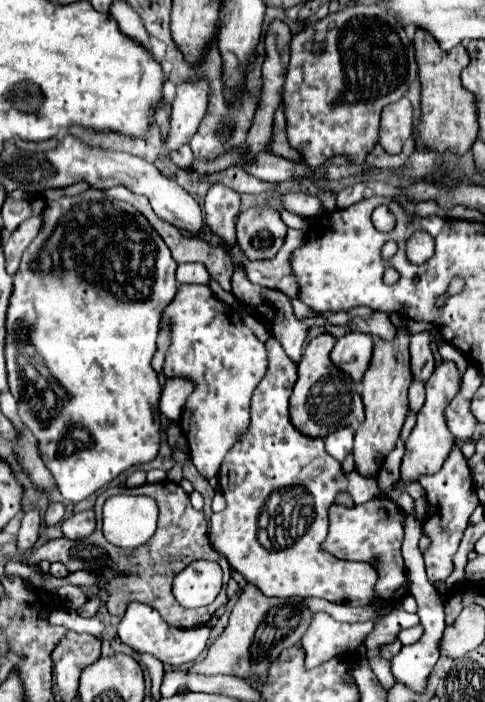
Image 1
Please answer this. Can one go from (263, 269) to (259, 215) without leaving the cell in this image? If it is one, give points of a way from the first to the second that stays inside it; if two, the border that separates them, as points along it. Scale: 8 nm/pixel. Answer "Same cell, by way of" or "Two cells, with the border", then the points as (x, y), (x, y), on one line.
Two cells, with the border (237, 247), (240, 247), (241, 254), (245, 255), (245, 259), (272, 259), (284, 245), (284, 238), (289, 229)

